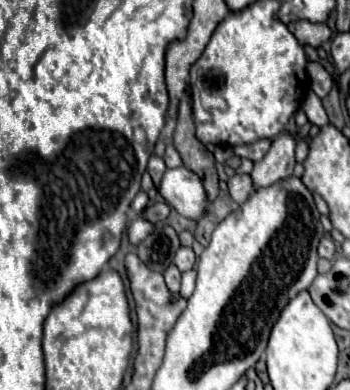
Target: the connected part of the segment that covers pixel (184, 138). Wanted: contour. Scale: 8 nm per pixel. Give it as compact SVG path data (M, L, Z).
M187 90L187 96L179 104L179 116L177 116L177 126L175 126L175 134L173 134L173 146L181 154L183 166L201 178L203 188L207 192L207 200L213 202L217 198L217 192L219 192L219 178L217 178L213 154L209 154L203 148L203 144L195 138L195 126L191 120L189 90Z

